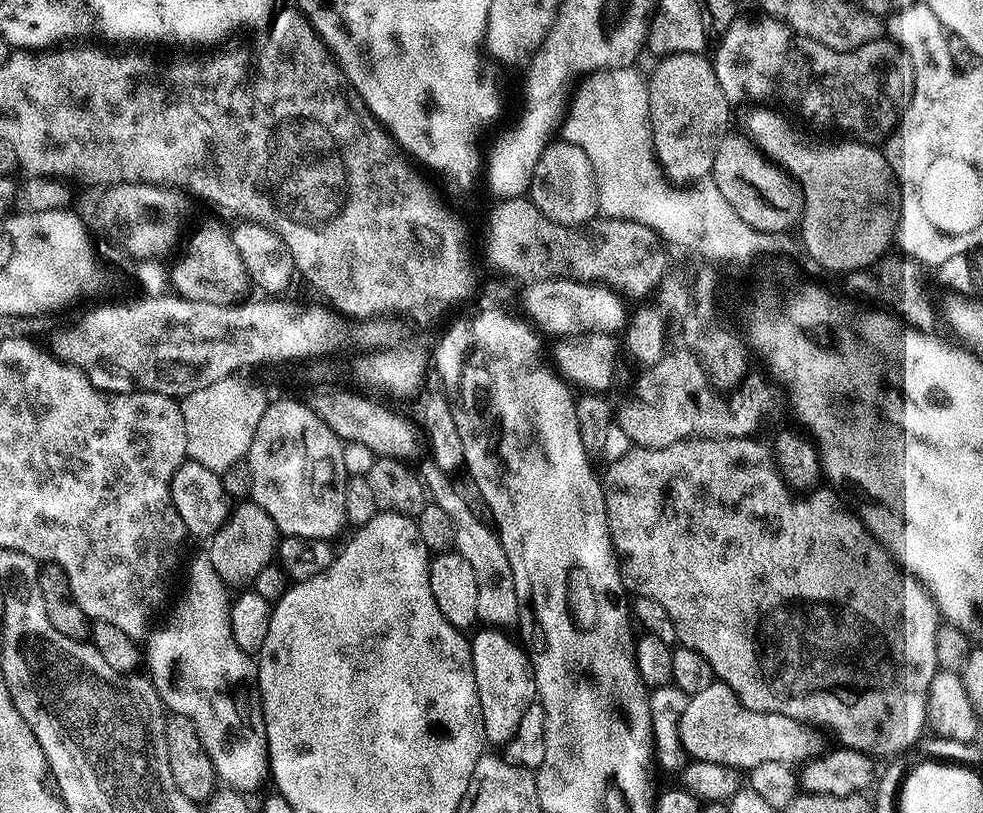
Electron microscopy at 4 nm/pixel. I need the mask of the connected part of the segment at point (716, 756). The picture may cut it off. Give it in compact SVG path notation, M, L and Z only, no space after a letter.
M713 682L698 694L688 697L686 712L680 714L680 738L692 760L709 760L747 770L762 762L786 762L793 766L821 755L826 745L815 727L786 714L770 714L742 706L730 686Z

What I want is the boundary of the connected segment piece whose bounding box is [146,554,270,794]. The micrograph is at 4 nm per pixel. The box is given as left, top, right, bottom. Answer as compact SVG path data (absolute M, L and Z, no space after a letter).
M200 554L197 558L188 574L188 580L189 584L185 586L172 617L152 637L147 637L146 672L165 709L194 722L194 730L198 730L198 738L202 738L206 754L210 754L210 762L217 777L237 792L252 794L255 788L263 786L264 780L266 784L270 776L264 711L260 705L260 687L256 681L257 661L244 652L238 642L234 642L234 634L230 630L230 588L224 583L207 554Z

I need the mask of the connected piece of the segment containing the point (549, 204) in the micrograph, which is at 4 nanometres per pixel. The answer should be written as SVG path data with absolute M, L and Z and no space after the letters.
M580 148L568 150L568 162L564 162L562 151L552 151L545 151L544 158L539 160L532 175L532 184L528 191L531 202L551 221L572 227L587 225L600 212L600 199L597 197L592 163Z

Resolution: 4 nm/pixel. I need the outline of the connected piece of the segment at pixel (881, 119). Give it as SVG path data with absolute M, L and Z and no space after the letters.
M747 14L741 15L719 37L720 45L714 55L714 67L718 86L722 86L722 94L726 94L729 105L736 106L748 99L764 100L760 102L781 109L789 108L784 110L797 112L804 120L829 124L830 127L845 132L848 135L845 137L873 146L883 145L896 131L900 113L910 102L914 90L912 63L899 44L881 38L866 46L858 46L852 52L839 52L805 36L797 36L783 20L775 20L773 16L766 15L761 15L759 19L751 20Z

